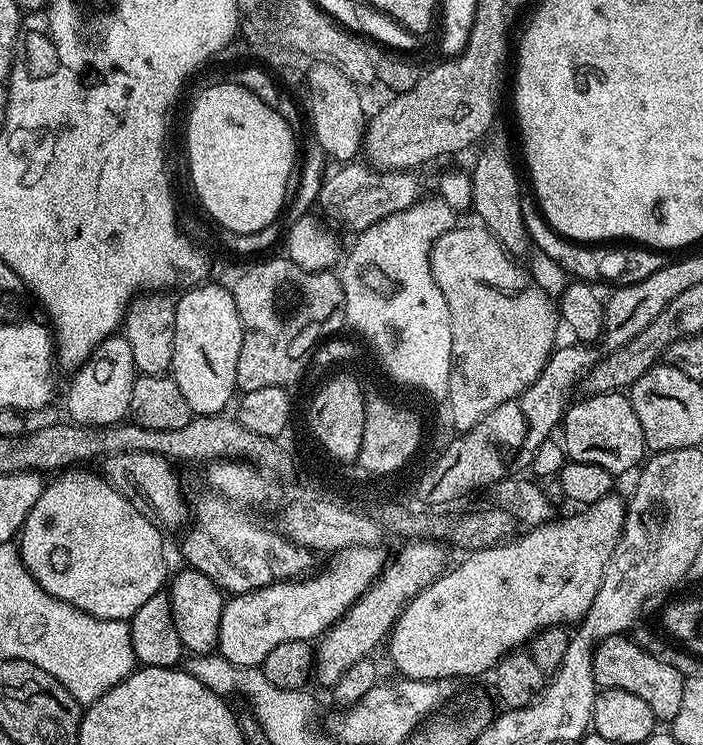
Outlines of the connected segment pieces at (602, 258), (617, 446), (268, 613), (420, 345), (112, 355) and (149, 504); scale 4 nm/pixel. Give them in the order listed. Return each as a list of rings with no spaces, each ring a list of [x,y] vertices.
[[[524,194],[520,197],[522,206],[522,222],[528,231],[528,239],[548,260],[553,260],[564,272],[569,272],[572,278],[580,282],[597,282],[596,280],[609,280],[612,286],[633,284],[640,277],[648,276],[653,268],[657,267],[657,253],[652,250],[636,250],[640,252],[611,252],[608,246],[589,246],[584,242],[569,240],[555,232],[548,224],[548,219],[540,211],[535,195]]]
[[[624,392],[585,395],[583,399],[577,399],[564,414],[562,443],[565,457],[571,462],[590,462],[590,466],[602,466],[602,470],[613,474],[628,472],[632,467],[635,469],[645,459],[646,449],[642,426],[638,422],[638,414],[634,414],[631,399]]]
[[[370,546],[344,548],[315,574],[299,580],[277,580],[275,584],[250,590],[246,594],[229,595],[225,599],[222,622],[218,626],[218,655],[234,666],[258,668],[263,665],[266,654],[270,654],[274,646],[282,646],[282,642],[312,642],[323,636],[376,581],[386,563],[386,556],[380,551],[379,547]]]
[[[414,203],[404,212],[382,218],[382,222],[359,233],[355,237],[356,245],[349,252],[347,249],[339,265],[338,275],[342,282],[347,327],[353,328],[357,333],[352,332],[369,349],[372,347],[376,351],[376,356],[380,359],[381,366],[388,371],[389,378],[443,401],[448,395],[452,369],[450,306],[446,306],[446,298],[442,290],[438,290],[438,282],[434,282],[432,277],[430,250],[439,236],[454,227],[454,218],[448,212],[426,214],[423,204]]]
[[[123,334],[106,337],[88,355],[88,359],[75,369],[73,376],[76,377],[68,388],[67,419],[88,428],[110,427],[121,423],[132,411],[130,394],[134,394],[137,375],[134,354],[130,354],[130,342],[126,342]]]
[[[122,452],[103,457],[102,475],[118,494],[122,494],[147,520],[161,529],[176,528],[189,519],[189,505],[184,505],[184,492],[180,489],[180,480],[173,465],[165,456],[157,453]]]

